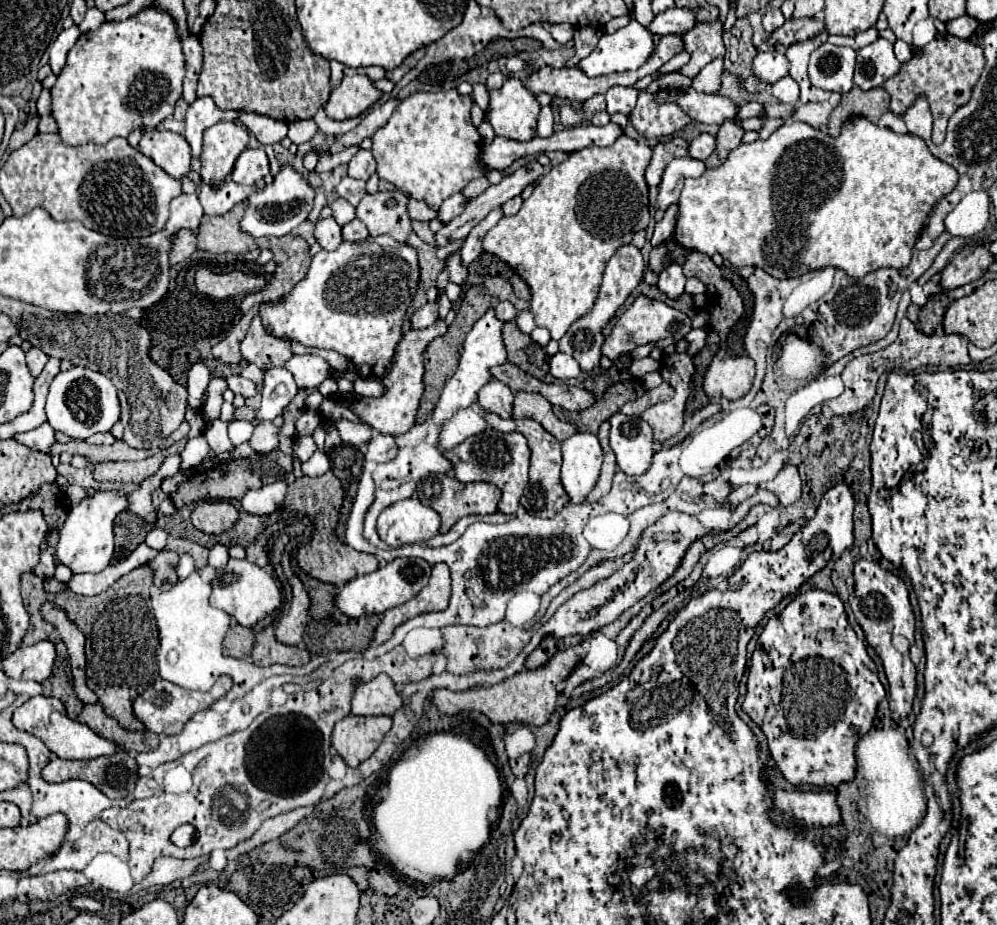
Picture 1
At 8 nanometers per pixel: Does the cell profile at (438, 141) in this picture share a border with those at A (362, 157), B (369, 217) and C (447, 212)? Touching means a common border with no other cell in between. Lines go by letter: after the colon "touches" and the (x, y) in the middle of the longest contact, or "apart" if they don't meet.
A: touches (375, 161)
B: touches (403, 192)
C: touches (448, 197)

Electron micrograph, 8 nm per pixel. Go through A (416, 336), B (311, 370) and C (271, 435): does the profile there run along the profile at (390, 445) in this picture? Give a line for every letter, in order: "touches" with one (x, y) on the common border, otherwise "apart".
A: touches (384, 433)
B: apart
C: apart

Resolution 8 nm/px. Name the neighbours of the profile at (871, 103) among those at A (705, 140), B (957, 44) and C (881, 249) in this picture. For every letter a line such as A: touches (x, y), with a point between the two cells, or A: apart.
A: apart
B: touches (888, 95)
C: touches (847, 121)

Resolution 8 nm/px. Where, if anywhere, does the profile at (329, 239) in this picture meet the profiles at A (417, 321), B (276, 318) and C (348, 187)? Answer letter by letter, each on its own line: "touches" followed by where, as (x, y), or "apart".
A: apart
B: touches (333, 249)
C: apart

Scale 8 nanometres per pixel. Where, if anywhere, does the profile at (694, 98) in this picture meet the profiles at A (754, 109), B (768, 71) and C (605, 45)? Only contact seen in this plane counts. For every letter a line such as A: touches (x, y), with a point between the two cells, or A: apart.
A: touches (737, 114)
B: apart
C: apart

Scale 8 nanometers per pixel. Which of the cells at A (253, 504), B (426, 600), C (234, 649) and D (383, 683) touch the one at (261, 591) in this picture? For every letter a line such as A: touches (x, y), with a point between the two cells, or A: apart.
A: apart
B: apart
C: touches (242, 625)
D: apart

